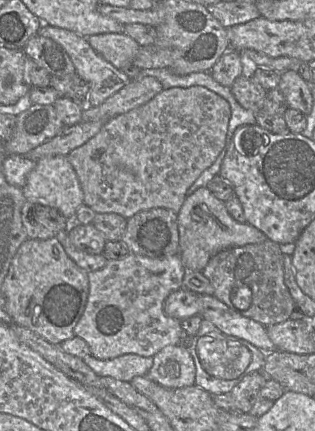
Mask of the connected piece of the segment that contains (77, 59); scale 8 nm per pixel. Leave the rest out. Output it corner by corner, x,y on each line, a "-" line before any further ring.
42,24
40,35
59,44
70,57
76,74
89,84
88,99
85,107
96,107
104,103
109,97
130,82
130,78
121,70
102,58
89,44
87,39
67,29

